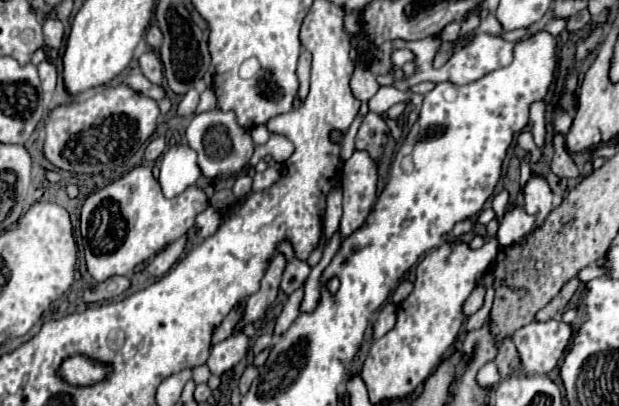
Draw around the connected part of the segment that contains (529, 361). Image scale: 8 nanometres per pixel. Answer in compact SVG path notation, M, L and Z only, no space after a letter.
M531 322L513 334L523 376L549 374L565 356L575 328L567 322Z

